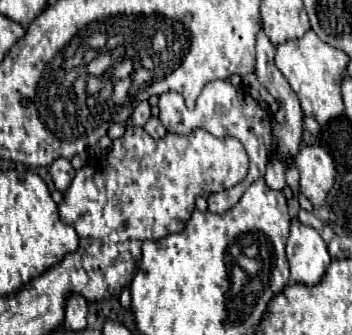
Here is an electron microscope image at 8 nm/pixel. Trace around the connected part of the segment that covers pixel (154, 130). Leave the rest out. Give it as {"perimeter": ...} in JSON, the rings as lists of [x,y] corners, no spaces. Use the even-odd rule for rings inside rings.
{"perimeter":[[[149,118],[149,122],[143,126],[145,128],[145,132],[151,136],[151,138],[155,138],[155,140],[159,140],[159,138],[163,138],[165,134],[167,134],[167,130],[165,130],[165,126],[161,124],[161,120],[159,118]]]}

